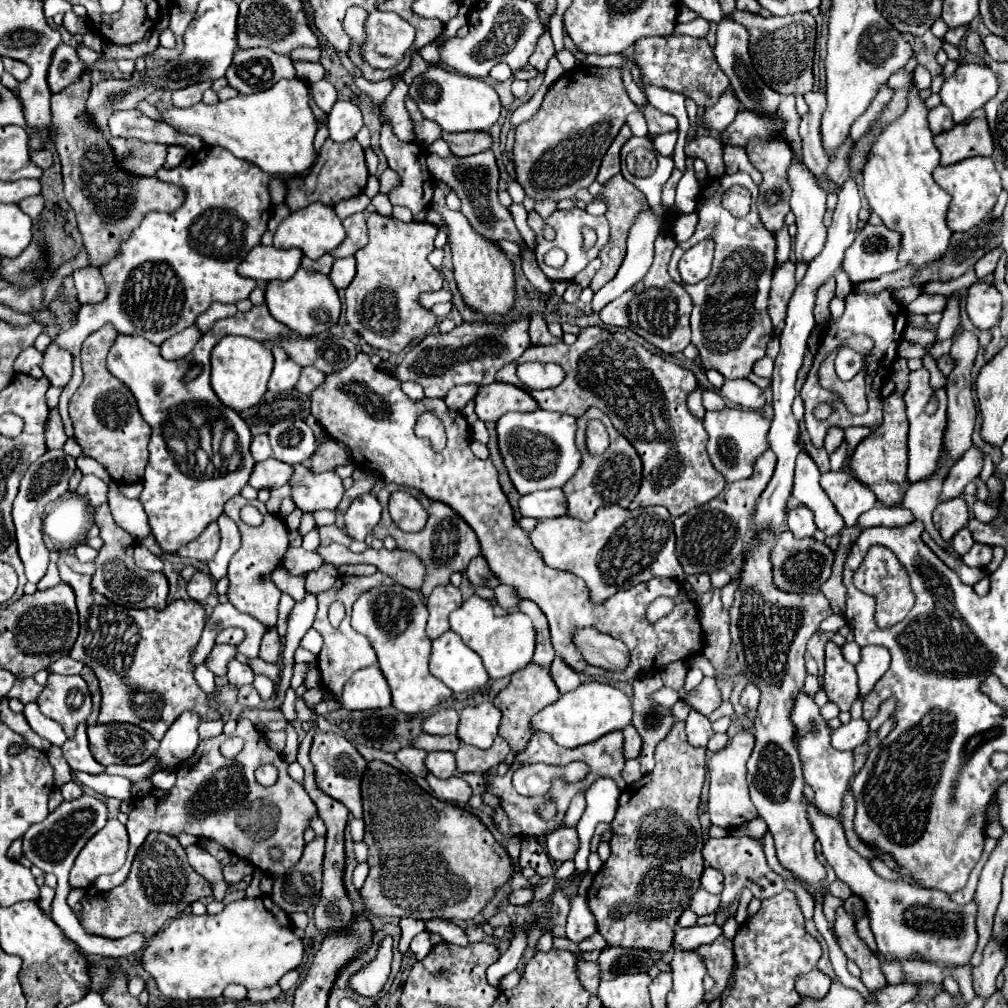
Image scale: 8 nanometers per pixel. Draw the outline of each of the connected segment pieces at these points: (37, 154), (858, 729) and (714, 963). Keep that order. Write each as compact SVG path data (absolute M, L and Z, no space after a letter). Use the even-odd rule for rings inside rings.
M50 149L34 151L34 153L32 153L32 161L34 161L40 169L48 169L48 167L52 167L52 163L54 163L54 155L52 155Z
M864 719L858 721L850 721L846 725L840 725L834 733L832 733L832 745L840 751L852 751L858 745L862 745L868 737L868 723Z
M722 935L722 937L718 937L714 943L702 945L696 953L704 959L704 965L706 965L706 969L708 969L708 975L712 975L714 981L716 981L714 989L708 991L706 997L704 997L704 1001L710 1003L710 1001L714 1001L714 999L720 999L720 995L722 995L724 989L726 989L728 975L732 973L732 965L734 965L732 941Z

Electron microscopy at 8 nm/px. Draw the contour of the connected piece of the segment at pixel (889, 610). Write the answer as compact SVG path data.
M874 545L868 551L864 563L854 573L852 581L862 593L876 599L875 620L881 629L890 628L896 623L900 623L914 605L914 593L910 586L909 574L888 547Z

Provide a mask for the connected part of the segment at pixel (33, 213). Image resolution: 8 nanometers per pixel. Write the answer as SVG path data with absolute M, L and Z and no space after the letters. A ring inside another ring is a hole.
M36 195L36 197L28 197L28 199L20 201L18 205L26 215L30 215L34 221L38 221L38 217L40 217L40 213L44 209L44 199L42 199L42 195Z

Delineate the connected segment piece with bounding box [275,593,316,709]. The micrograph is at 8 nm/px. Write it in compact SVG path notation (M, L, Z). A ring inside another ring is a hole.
M308 593L304 601L296 603L288 615L288 633L286 633L286 641L284 641L284 651L282 651L282 679L278 683L278 693L275 694L275 705L277 709L281 709L285 699L286 689L290 687L290 679L292 679L292 667L294 667L294 651L300 645L300 639L304 637L304 633L312 627L314 623L314 615L316 615L316 595Z

